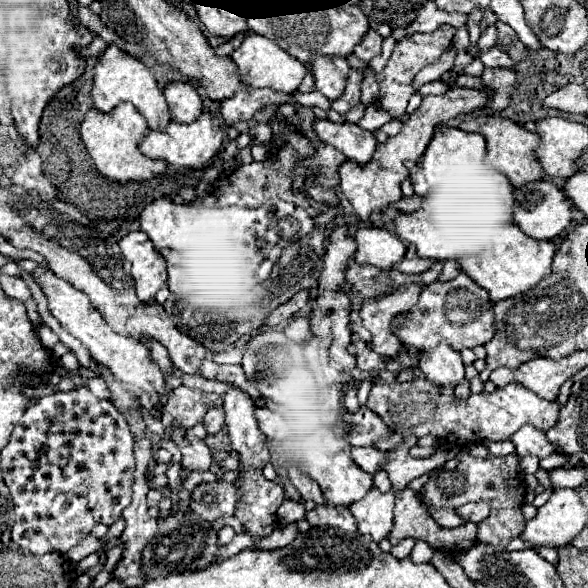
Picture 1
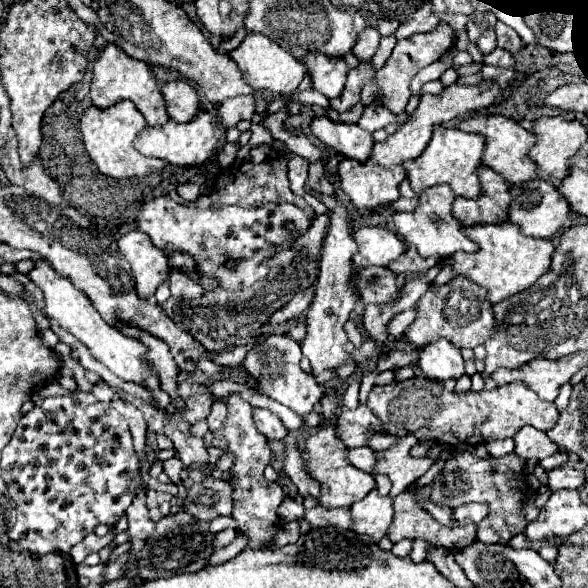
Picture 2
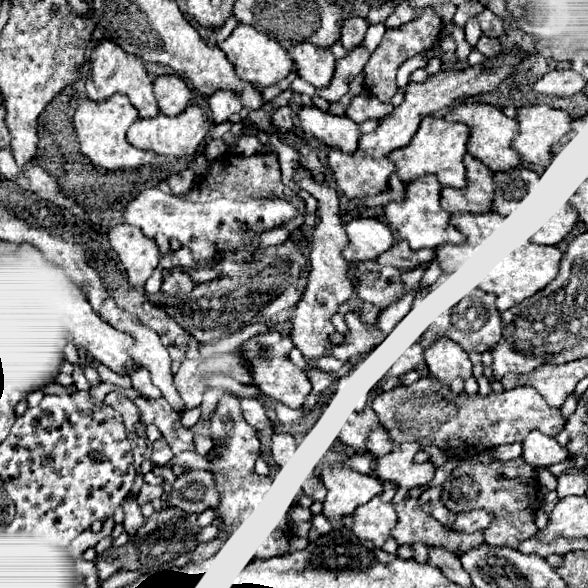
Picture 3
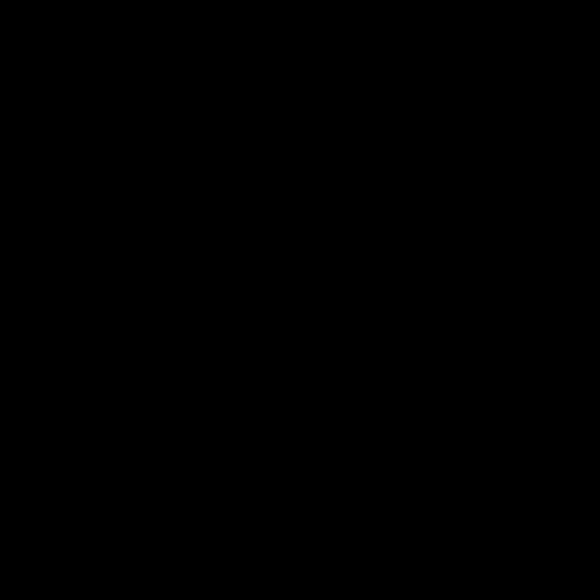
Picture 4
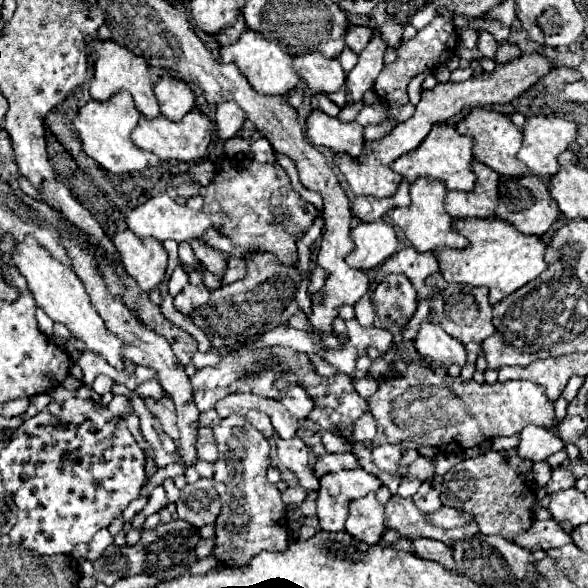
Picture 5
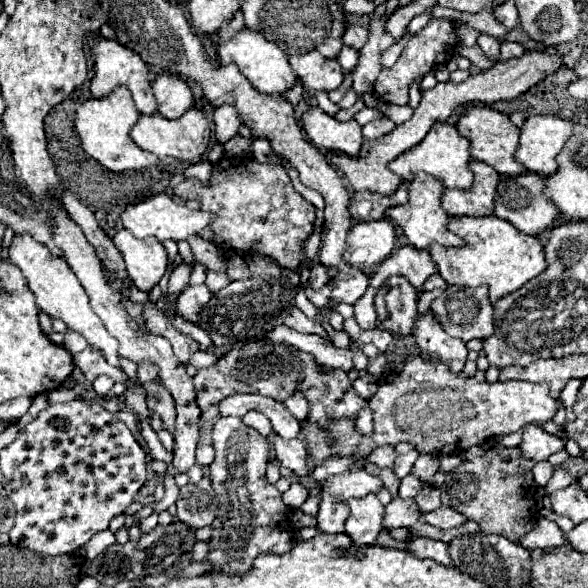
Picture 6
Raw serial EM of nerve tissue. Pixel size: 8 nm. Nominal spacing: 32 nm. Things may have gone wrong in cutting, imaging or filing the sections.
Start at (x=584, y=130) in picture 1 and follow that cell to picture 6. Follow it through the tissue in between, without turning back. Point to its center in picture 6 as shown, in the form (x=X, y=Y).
(x=542, y=138)

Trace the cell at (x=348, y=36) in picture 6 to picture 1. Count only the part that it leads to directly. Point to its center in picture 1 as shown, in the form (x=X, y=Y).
(x=368, y=49)

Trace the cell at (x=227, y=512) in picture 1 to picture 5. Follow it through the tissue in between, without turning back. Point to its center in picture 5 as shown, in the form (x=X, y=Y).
(x=199, y=503)

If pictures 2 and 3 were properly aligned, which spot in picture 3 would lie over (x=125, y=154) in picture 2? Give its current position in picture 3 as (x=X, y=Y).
(x=118, y=148)

